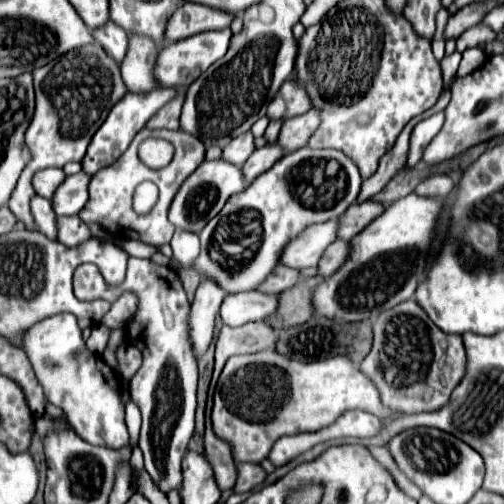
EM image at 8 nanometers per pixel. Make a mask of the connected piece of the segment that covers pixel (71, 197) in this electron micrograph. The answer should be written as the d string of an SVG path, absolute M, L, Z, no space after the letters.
M85 172L67 176L65 182L57 188L53 208L57 216L75 216L83 210L89 200L89 180L91 176Z

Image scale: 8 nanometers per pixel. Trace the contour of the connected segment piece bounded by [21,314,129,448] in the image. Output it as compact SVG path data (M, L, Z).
M57 314L39 320L23 334L21 348L35 370L45 402L59 406L83 440L105 448L129 446L119 376L87 348L73 314Z

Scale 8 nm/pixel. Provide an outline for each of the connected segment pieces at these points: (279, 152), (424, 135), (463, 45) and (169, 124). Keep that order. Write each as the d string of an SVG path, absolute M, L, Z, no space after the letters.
M267 144L259 150L255 150L249 160L243 164L243 174L247 178L247 184L251 184L259 174L267 172L281 156L283 156L283 148L279 148L277 144Z
M443 110L435 112L431 118L421 120L411 134L411 148L409 148L409 158L407 166L415 166L421 160L421 154L425 146L439 134L439 128L443 128Z
M483 22L475 24L475 28L469 28L467 32L463 32L463 36L457 38L457 50L463 52L467 48L473 48L473 46L483 46L485 42L493 40L497 34Z
M175 88L175 90L177 90L175 98L173 98L169 104L165 104L165 106L147 122L147 128L179 129L179 119L181 106L183 106L183 100L185 100L185 90L181 90L181 88Z

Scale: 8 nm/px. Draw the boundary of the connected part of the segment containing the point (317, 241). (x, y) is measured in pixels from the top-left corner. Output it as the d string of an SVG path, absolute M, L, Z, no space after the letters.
M323 222L323 224L313 224L305 228L295 240L291 240L281 256L281 264L291 266L291 268L309 268L317 266L323 252L327 250L329 244L335 242L339 230L339 222Z

